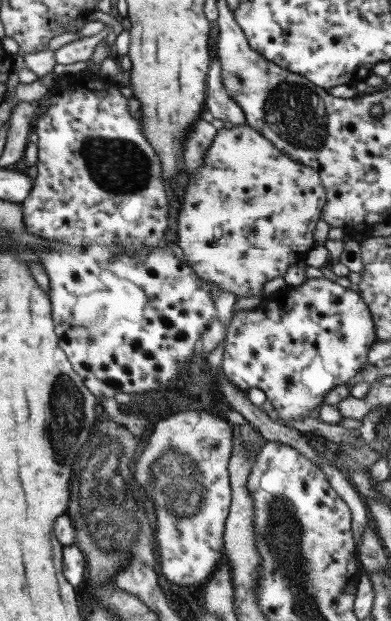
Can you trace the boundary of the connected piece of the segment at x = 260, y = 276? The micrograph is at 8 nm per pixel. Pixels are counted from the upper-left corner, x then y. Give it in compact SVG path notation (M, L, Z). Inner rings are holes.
M248 125L217 130L199 168L189 179L178 212L177 245L201 279L214 282L214 286L236 294L238 299L250 296L265 298L262 288L268 280L283 277L292 264L303 260L318 243L323 244L314 239L316 224L322 219L326 204L326 189L319 173L296 162L276 148L268 137Z

